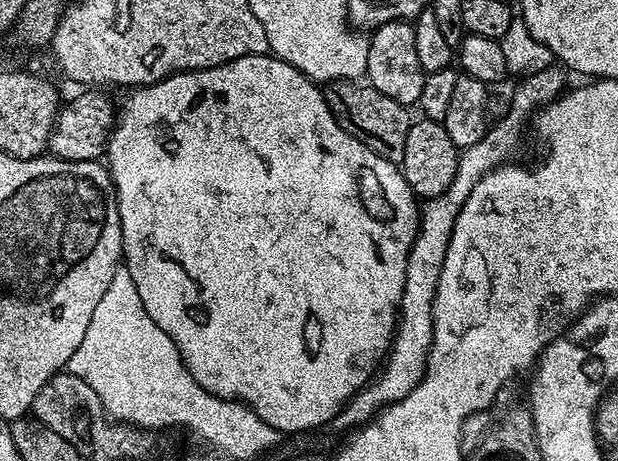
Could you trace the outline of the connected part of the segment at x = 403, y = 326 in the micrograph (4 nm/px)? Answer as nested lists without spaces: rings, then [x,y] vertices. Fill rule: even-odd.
[[[514,21],[511,29],[500,40],[506,69],[510,76],[529,75],[513,91],[509,99],[509,108],[501,120],[494,122],[485,135],[470,147],[458,154],[455,181],[439,197],[424,200],[419,207],[417,236],[411,245],[411,253],[407,257],[407,269],[403,281],[403,297],[399,308],[397,330],[393,336],[393,346],[385,356],[378,372],[372,380],[365,384],[353,398],[341,408],[339,423],[348,429],[367,423],[383,407],[389,407],[395,401],[403,401],[425,372],[427,357],[433,340],[433,298],[439,285],[439,275],[443,273],[443,259],[447,257],[447,245],[451,241],[451,229],[455,229],[455,217],[459,217],[459,209],[471,197],[471,189],[479,185],[479,181],[487,173],[500,167],[514,158],[513,150],[517,142],[525,135],[525,126],[532,124],[535,113],[546,103],[552,103],[558,95],[566,90],[566,68],[554,65],[555,60],[551,49],[535,37],[531,37],[531,29],[520,21]]]

